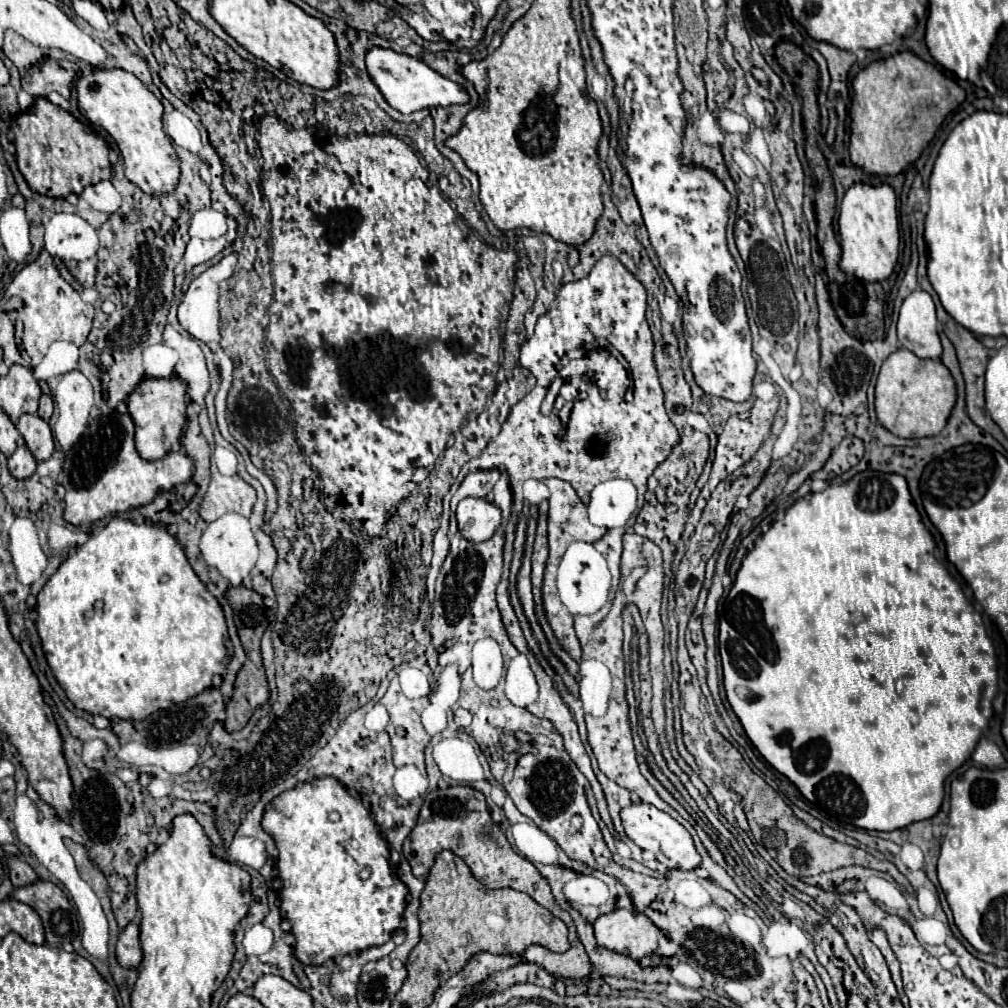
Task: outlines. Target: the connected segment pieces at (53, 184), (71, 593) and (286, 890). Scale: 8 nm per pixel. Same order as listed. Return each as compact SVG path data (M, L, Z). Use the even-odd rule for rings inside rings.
M35 99L33 107L17 117L17 125L19 131L12 133L17 165L33 191L49 197L67 197L69 193L79 195L85 185L111 179L105 139L49 99Z
M113 517L107 527L103 527L97 535L93 535L85 545L77 547L57 569L57 573L45 583L45 587L37 595L37 631L43 643L43 651L47 657L47 663L57 677L59 685L67 691L67 697L73 701L77 709L83 709L91 715L103 715L103 717L121 717L121 719L145 719L147 715L167 709L173 703L181 703L207 687L211 687L211 681L215 675L221 675L227 669L227 623L225 613L219 605L219 601L207 591L207 587L201 583L193 567L189 565L185 557L185 549L177 539L167 531L163 525L153 523L133 523L127 519ZM103 599L103 609L95 609L95 601Z
M321 777L321 779L307 781L307 783L299 783L297 787L283 791L283 793L281 793L279 797L275 797L275 799L269 803L269 807L265 809L263 829L265 829L269 835L273 835L275 843L277 843L277 849L279 849L277 867L279 867L279 877L281 877L281 883L283 883L283 887L281 887L281 911L283 911L285 919L289 919L289 921L293 923L291 933L295 935L295 955L297 955L299 961L303 961L305 965L323 965L323 963L325 963L327 959L331 959L331 957L349 955L349 953L355 953L355 951L363 951L363 949L367 949L367 947L383 945L383 943L387 943L387 941L391 939L391 933L393 933L395 929L399 929L399 923L401 923L401 919L403 919L403 911L405 911L405 905L407 905L405 897L407 897L409 891L407 891L405 883L403 883L397 875L393 875L393 871L391 871L389 855L387 855L387 853L389 853L387 841L385 841L385 837L381 835L381 829L377 827L377 823L373 821L369 809L365 809L363 803L361 803L361 799L355 797L355 795L351 795L351 793L347 791L347 787L341 785L337 779L333 779L333 777ZM331 811L337 811L337 813L341 815L341 819L339 819L337 823L331 823L331 821L329 821L329 813L331 813ZM363 867L369 867L369 869L371 869L371 877L365 879L365 881L359 877L359 871L361 871Z

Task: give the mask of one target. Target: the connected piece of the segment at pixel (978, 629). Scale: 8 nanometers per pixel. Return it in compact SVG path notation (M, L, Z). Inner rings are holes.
M861 471L847 483L829 485L821 493L797 499L787 509L785 517L775 521L761 541L757 541L755 549L745 555L737 579L725 599L723 615L719 619L719 653L723 659L725 693L731 709L759 753L779 773L791 779L819 813L829 815L829 819L841 827L855 825L867 831L895 831L933 817L941 807L946 779L971 757L973 747L993 715L991 701L997 695L995 647L985 633L981 613L975 615L961 587L935 559L933 551L933 537L921 521L905 477L897 473Z

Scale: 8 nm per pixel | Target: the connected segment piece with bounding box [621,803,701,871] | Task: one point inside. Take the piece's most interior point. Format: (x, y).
(653, 830)

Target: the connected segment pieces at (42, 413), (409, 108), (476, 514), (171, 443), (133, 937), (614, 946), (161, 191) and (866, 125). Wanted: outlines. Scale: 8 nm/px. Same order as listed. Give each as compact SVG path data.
M41 395L41 399L39 399L39 411L37 413L45 421L49 421L49 417L53 415L53 399L51 399L51 395Z
M373 47L367 53L365 61L367 61L367 71L369 71L373 83L379 87L379 91L383 93L387 103L401 113L413 113L419 109L439 107L439 105L441 107L449 107L455 103L463 105L469 101L469 93L461 85L439 75L429 65L425 65L421 59L415 59L415 57L409 57L403 53L395 53L393 49Z
M465 497L457 507L457 521L467 539L487 541L501 525L501 509L485 497Z
M143 379L135 391L127 399L129 413L135 421L135 447L143 459L161 459L167 455L177 443L183 433L183 425L187 421L187 387L181 383L181 379Z
M129 923L121 931L117 947L115 947L115 955L117 955L119 965L123 965L123 967L137 969L141 965L143 951L141 951L141 945L139 945L139 925L137 923Z
M615 909L601 915L595 923L595 939L601 947L641 959L655 953L659 929L655 923L639 911Z
M95 69L77 81L79 111L93 125L103 127L119 145L125 161L125 177L147 195L169 195L177 187L179 157L171 139L163 133L161 101L133 75L123 69Z
M911 51L897 53L865 67L853 79L853 91L851 163L877 175L897 175L913 163L935 137L945 118L957 111L966 97L956 80Z

